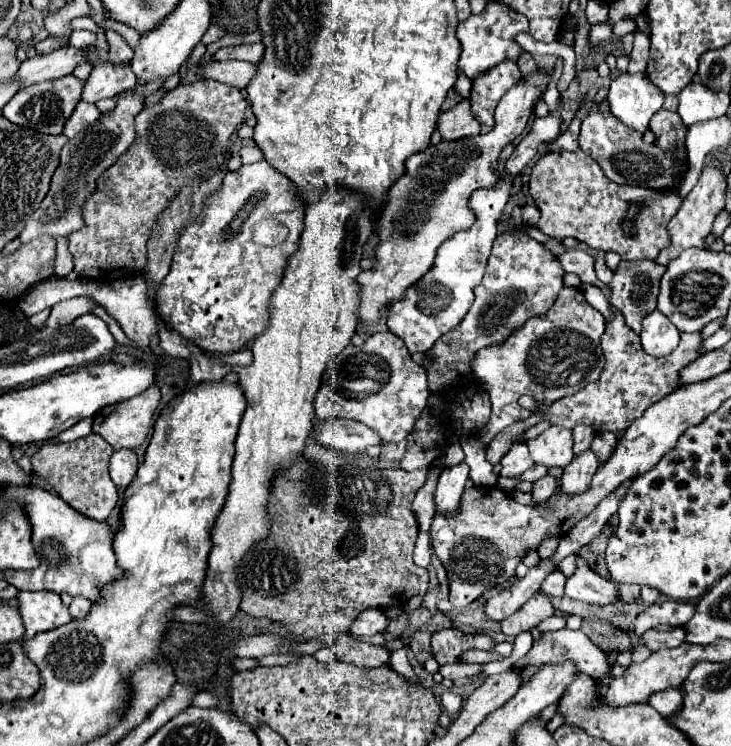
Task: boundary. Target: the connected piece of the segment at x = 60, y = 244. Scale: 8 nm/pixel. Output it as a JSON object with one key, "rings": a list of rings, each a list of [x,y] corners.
{"rings":[[[57,238],[57,260],[55,260],[55,274],[65,278],[73,270],[73,258],[67,248],[67,238]]]}

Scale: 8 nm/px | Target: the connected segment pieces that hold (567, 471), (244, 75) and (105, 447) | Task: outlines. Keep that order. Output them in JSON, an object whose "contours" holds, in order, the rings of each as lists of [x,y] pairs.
{"contours":[[[[585,450],[583,454],[575,456],[565,468],[561,476],[561,490],[565,494],[581,494],[589,488],[593,474],[599,468],[599,458],[591,452]]],[[[225,60],[225,62],[211,62],[203,68],[203,78],[213,78],[223,84],[245,88],[257,72],[257,64],[243,62],[243,60]]],[[[85,436],[67,444],[47,442],[33,454],[31,462],[33,472],[47,480],[71,508],[93,520],[107,520],[119,500],[117,488],[109,478],[109,458],[113,452],[115,450],[101,436]]]]}

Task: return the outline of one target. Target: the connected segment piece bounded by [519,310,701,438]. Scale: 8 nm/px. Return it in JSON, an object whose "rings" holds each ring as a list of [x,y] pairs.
{"rings":[[[613,310],[615,320],[607,324],[605,334],[601,336],[603,354],[607,358],[605,368],[601,372],[601,378],[593,384],[587,384],[583,390],[579,390],[573,396],[567,396],[559,402],[553,402],[551,406],[543,406],[535,402],[531,396],[519,398],[519,406],[527,408],[531,412],[543,414],[543,420],[551,424],[561,424],[565,428],[573,428],[579,424],[593,426],[597,432],[613,432],[617,438],[621,438],[633,420],[637,420],[653,402],[665,398],[673,390],[679,388],[679,370],[693,362],[699,356],[701,346],[701,334],[681,334],[679,346],[667,354],[667,356],[649,356],[639,342],[639,336],[625,324],[619,310]]]}

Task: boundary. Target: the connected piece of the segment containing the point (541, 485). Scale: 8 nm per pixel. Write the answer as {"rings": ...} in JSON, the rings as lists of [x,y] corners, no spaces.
{"rings":[[[547,474],[545,478],[539,478],[535,484],[533,484],[533,500],[535,502],[543,502],[547,500],[551,494],[555,494],[559,490],[559,480],[553,478],[551,474]]]}

